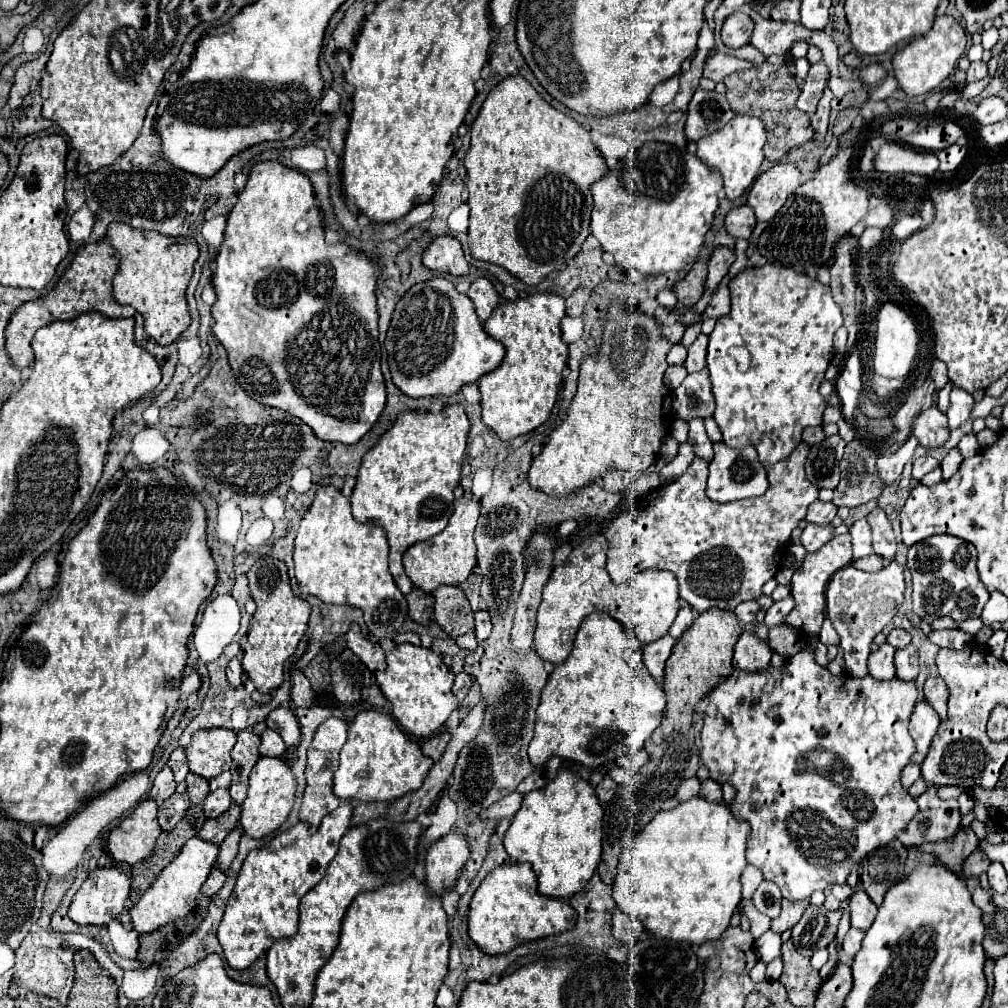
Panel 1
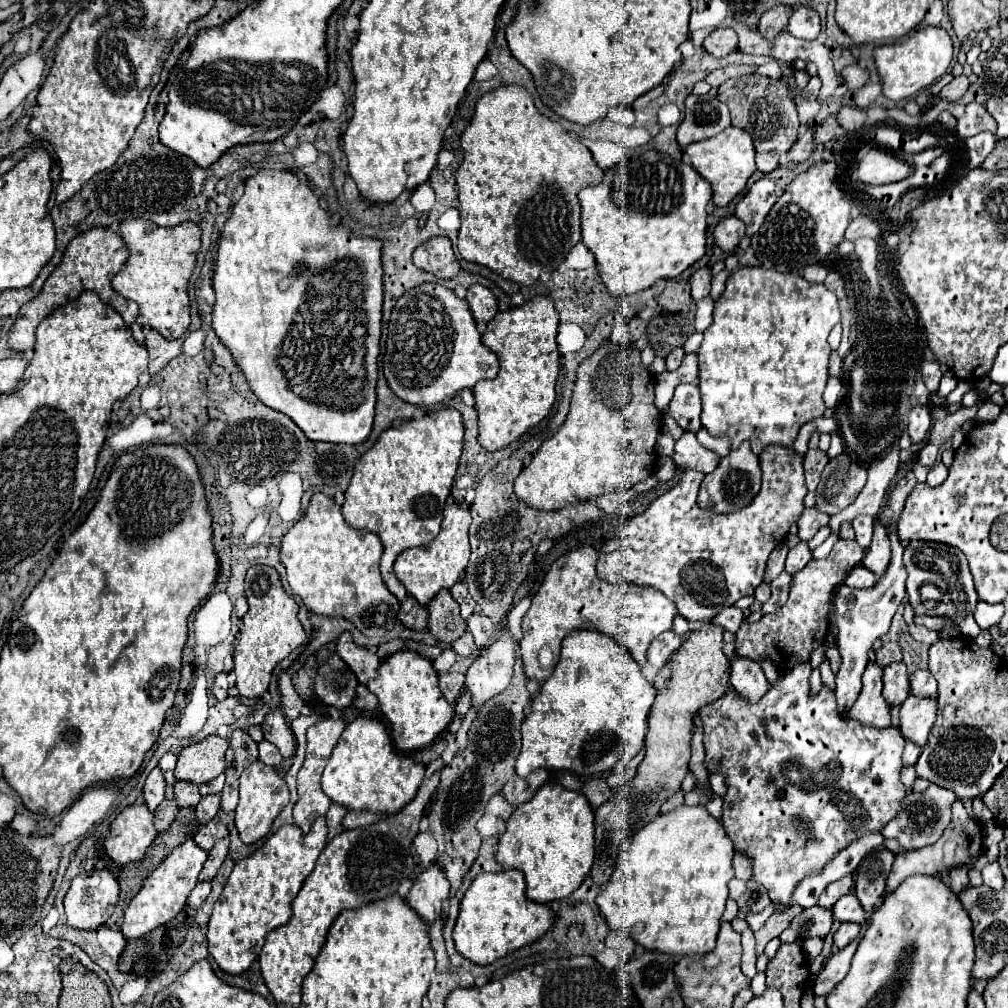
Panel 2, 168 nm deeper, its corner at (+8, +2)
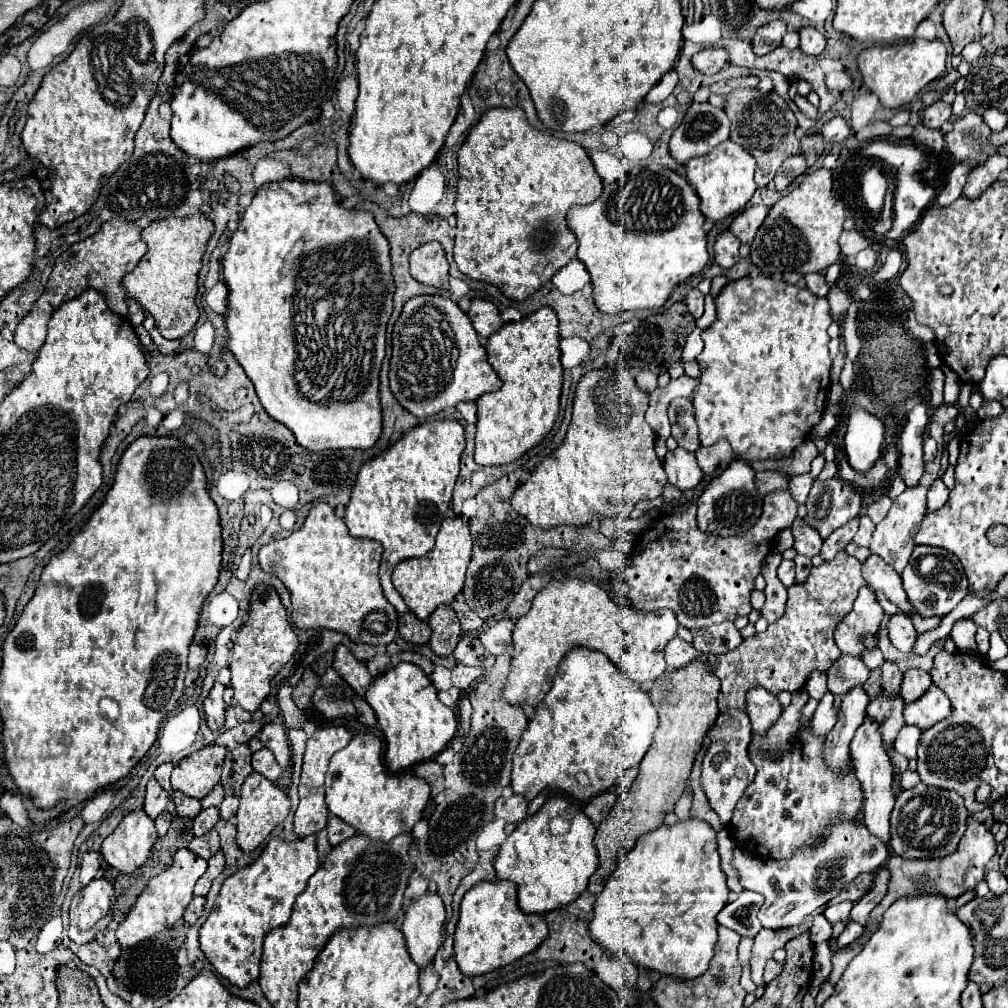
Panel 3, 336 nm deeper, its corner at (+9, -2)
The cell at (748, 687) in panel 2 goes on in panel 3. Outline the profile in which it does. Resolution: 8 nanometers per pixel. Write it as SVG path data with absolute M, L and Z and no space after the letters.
M753 687L747 693L747 715L753 725L753 733L767 735L767 729L781 717L781 703L777 695L769 693L763 687Z

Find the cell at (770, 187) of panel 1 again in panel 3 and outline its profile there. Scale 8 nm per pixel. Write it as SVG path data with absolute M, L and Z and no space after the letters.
M763 205L747 207L743 213L739 213L739 215L733 219L729 231L731 231L741 243L751 243L753 237L755 237L755 233L757 233L757 229L759 229L759 225L763 223L765 215L767 215L767 207L763 207Z

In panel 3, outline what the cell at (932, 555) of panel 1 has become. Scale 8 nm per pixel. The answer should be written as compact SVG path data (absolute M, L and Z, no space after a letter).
M915 545L913 555L907 567L903 569L901 577L903 577L903 589L921 617L935 617L935 615L945 617L949 611L955 609L955 605L965 595L969 595L969 583L959 559L953 553L939 547Z

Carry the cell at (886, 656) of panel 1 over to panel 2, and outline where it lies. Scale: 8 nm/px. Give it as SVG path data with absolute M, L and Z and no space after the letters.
M876 661L866 665L862 675L862 691L852 707L852 719L864 725L876 725L880 729L890 725L890 707L882 697L882 669Z

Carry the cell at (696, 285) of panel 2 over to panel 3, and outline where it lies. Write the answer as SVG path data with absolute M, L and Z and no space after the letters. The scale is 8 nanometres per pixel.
M689 289L687 297L685 297L685 305L689 309L689 313L699 319L703 315L703 295L699 289Z

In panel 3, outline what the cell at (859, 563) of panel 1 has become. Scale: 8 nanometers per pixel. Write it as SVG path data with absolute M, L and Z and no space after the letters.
M861 587L859 597L853 605L853 611L837 625L835 643L845 655L863 657L863 637L871 633L879 633L883 625L883 609L877 603L873 591L869 587Z

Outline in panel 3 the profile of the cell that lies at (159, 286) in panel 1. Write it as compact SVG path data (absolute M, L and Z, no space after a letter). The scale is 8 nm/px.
M203 215L191 217L167 217L161 221L153 221L143 229L143 241L149 251L143 255L139 265L123 277L123 285L145 311L153 315L157 321L157 329L165 339L181 339L187 335L197 319L199 309L195 305L197 295L197 279L201 269L201 259L207 249L209 237L213 235L213 221Z

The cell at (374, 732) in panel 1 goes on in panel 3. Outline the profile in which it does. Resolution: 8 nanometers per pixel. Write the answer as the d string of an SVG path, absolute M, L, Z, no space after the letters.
M371 733L355 735L347 747L331 757L325 791L325 801L331 815L349 823L359 835L383 843L401 833L411 833L431 795L431 789L423 779L411 773L391 773L385 767L383 743Z

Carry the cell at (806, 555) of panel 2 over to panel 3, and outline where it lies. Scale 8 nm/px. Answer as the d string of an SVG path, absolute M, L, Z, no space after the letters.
M783 559L779 569L777 569L777 577L785 587L791 587L795 583L795 563Z

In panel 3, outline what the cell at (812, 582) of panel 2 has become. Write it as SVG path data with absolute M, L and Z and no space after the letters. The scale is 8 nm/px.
M839 553L835 561L813 567L803 585L789 587L789 599L781 619L771 623L765 633L745 639L739 649L719 655L719 665L713 667L713 675L721 681L721 691L717 697L719 711L745 711L747 689L755 685L765 687L775 695L781 691L795 693L805 687L811 671L825 673L841 657L841 651L833 641L833 631L839 621L851 613L855 597L863 585L867 583L861 575L861 563L847 553Z

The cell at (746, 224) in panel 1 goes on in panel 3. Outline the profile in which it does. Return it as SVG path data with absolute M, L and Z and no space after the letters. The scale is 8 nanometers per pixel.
M723 231L715 241L715 263L723 269L733 267L739 261L739 239L731 231Z

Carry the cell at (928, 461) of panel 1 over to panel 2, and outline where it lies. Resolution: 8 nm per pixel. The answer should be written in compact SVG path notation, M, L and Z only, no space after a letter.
M930 443L918 453L918 463L924 467L932 467L936 463L936 459L938 459L938 447L934 447Z

